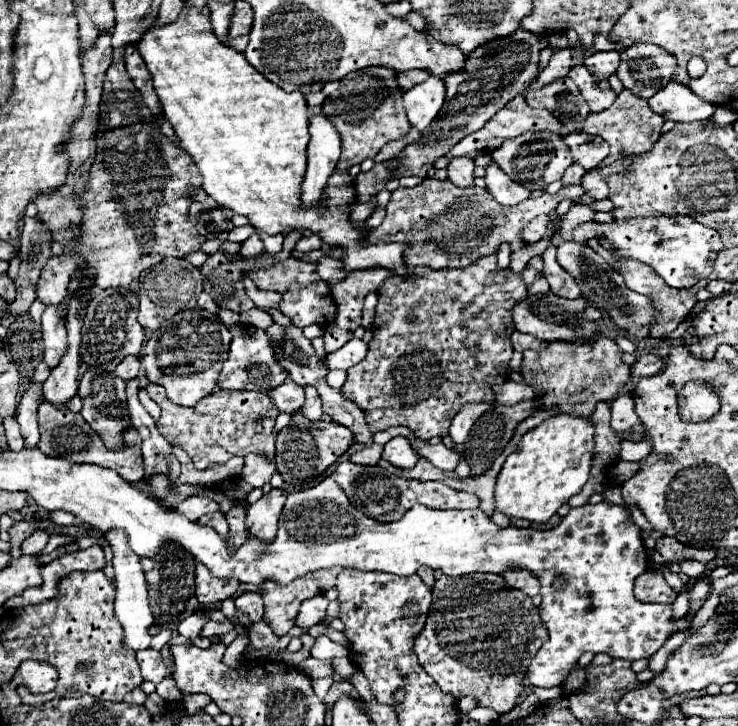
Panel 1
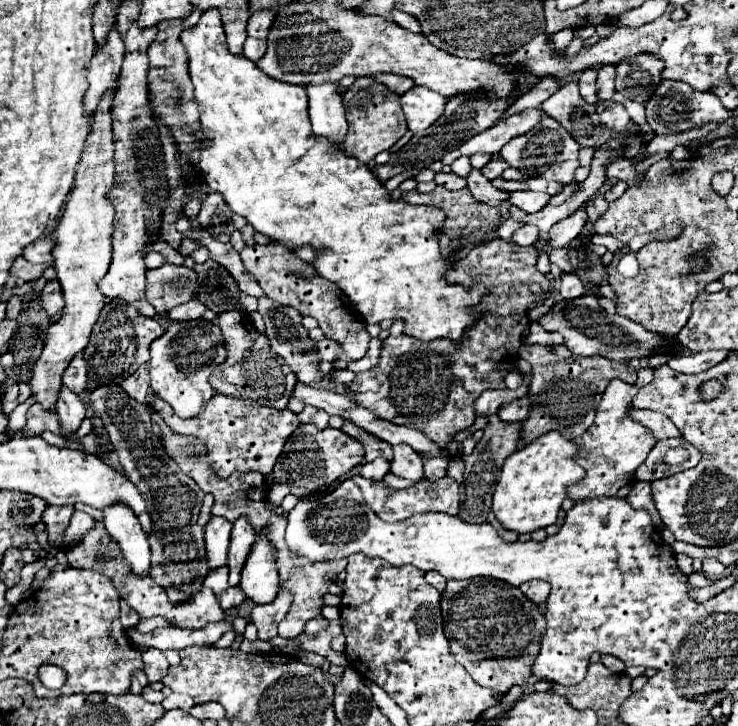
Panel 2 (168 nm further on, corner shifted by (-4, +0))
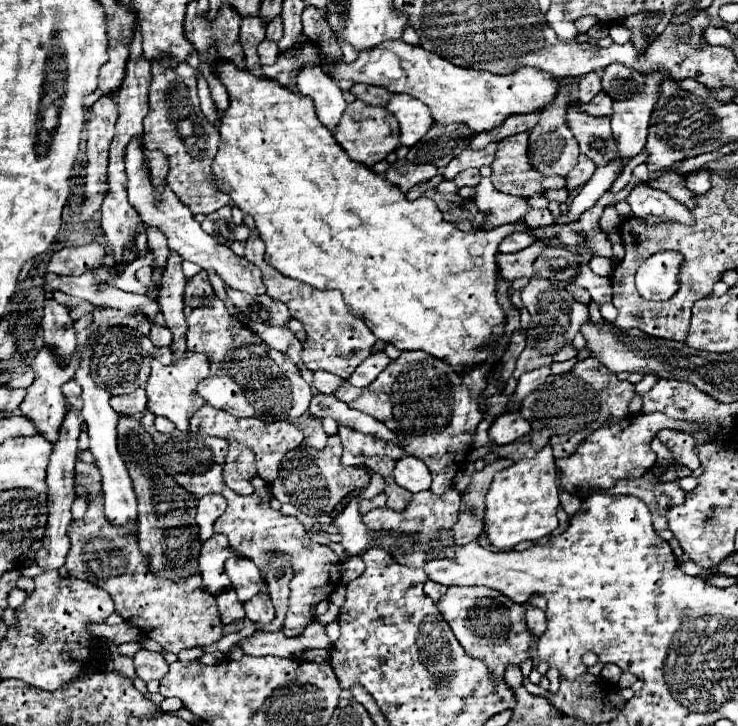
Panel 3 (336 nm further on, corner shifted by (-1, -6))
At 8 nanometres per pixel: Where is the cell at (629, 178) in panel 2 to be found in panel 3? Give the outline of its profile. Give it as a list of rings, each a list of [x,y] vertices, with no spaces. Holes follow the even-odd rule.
[[[647,182],[633,186],[633,190],[625,198],[625,202],[631,206],[633,214],[643,218],[643,220],[655,222],[659,218],[673,218],[681,224],[693,222],[691,212],[683,204],[673,200],[667,192],[649,186]]]

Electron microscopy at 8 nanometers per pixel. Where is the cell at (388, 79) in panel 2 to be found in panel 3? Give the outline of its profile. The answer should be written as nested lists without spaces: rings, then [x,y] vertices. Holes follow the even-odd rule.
[[[353,84],[351,94],[355,94],[355,98],[363,100],[365,104],[379,104],[379,106],[385,106],[393,96],[393,92],[387,92],[385,88],[369,86],[369,84]]]

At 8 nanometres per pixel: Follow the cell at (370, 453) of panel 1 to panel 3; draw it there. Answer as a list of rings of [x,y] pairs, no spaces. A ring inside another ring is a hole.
[[[371,474],[369,486],[367,486],[367,488],[361,488],[361,490],[359,490],[359,496],[361,496],[361,498],[373,498],[373,496],[381,494],[383,488],[385,488],[385,484],[383,484],[383,476],[379,476],[379,474]]]

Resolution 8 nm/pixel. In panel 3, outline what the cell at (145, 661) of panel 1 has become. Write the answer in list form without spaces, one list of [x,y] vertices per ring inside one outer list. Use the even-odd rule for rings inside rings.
[[[141,648],[135,654],[133,662],[135,662],[137,676],[141,680],[145,680],[145,682],[149,682],[149,680],[161,680],[167,674],[167,670],[169,670],[165,658],[159,652],[149,652],[145,648]]]

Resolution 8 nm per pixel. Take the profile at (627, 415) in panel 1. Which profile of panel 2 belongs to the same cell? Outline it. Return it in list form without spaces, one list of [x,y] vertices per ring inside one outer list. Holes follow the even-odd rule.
[[[632,410],[632,418],[646,424],[654,436],[658,440],[665,440],[670,438],[680,438],[682,432],[672,424],[672,420],[660,412],[652,412],[652,410]]]

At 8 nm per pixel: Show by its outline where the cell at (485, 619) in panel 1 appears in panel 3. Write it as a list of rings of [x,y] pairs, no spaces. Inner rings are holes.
[[[449,586],[445,596],[437,602],[437,608],[451,626],[463,650],[469,652],[471,658],[483,660],[487,664],[491,680],[503,680],[505,668],[509,664],[521,666],[531,658],[529,648],[535,642],[535,636],[527,628],[525,608],[501,592],[483,586]]]

